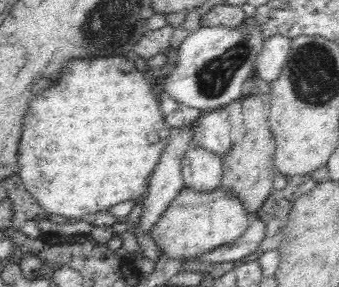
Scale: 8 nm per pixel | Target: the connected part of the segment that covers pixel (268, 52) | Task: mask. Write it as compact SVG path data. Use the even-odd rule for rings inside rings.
M280 33L267 37L263 49L256 59L255 74L267 82L273 81L279 75L279 71L287 59L290 51L289 43L290 39Z

